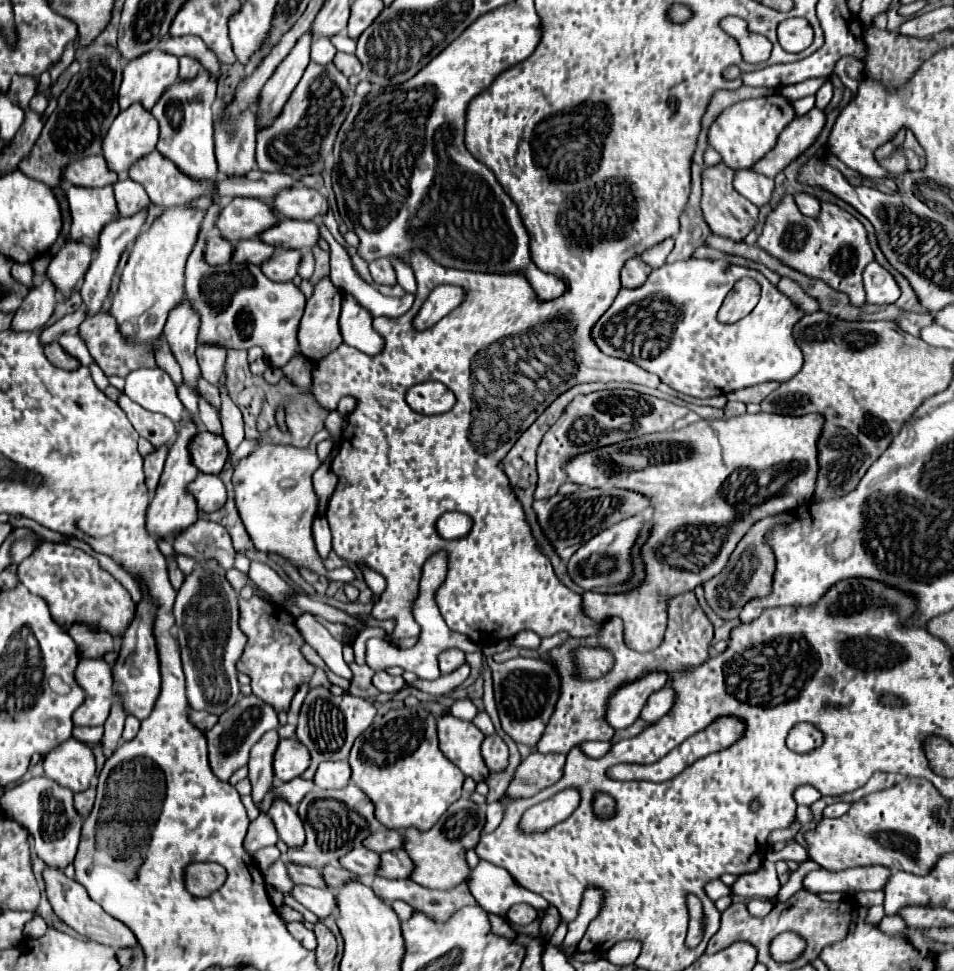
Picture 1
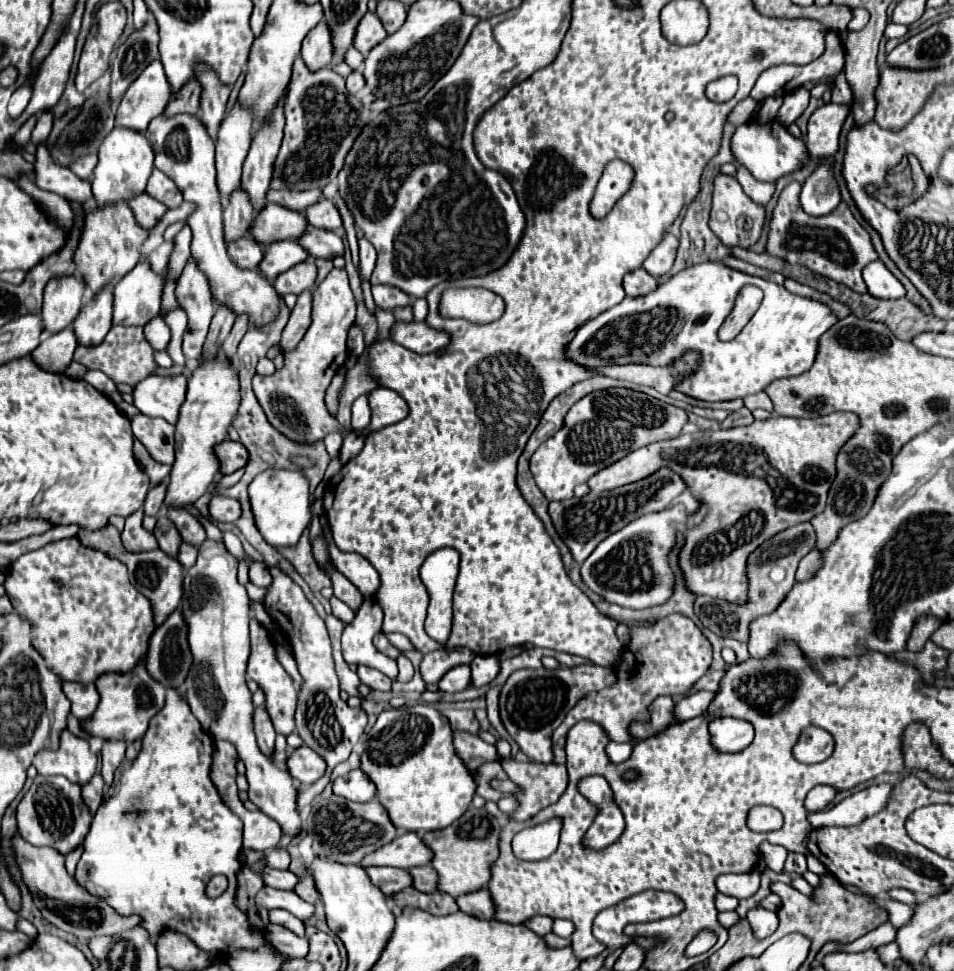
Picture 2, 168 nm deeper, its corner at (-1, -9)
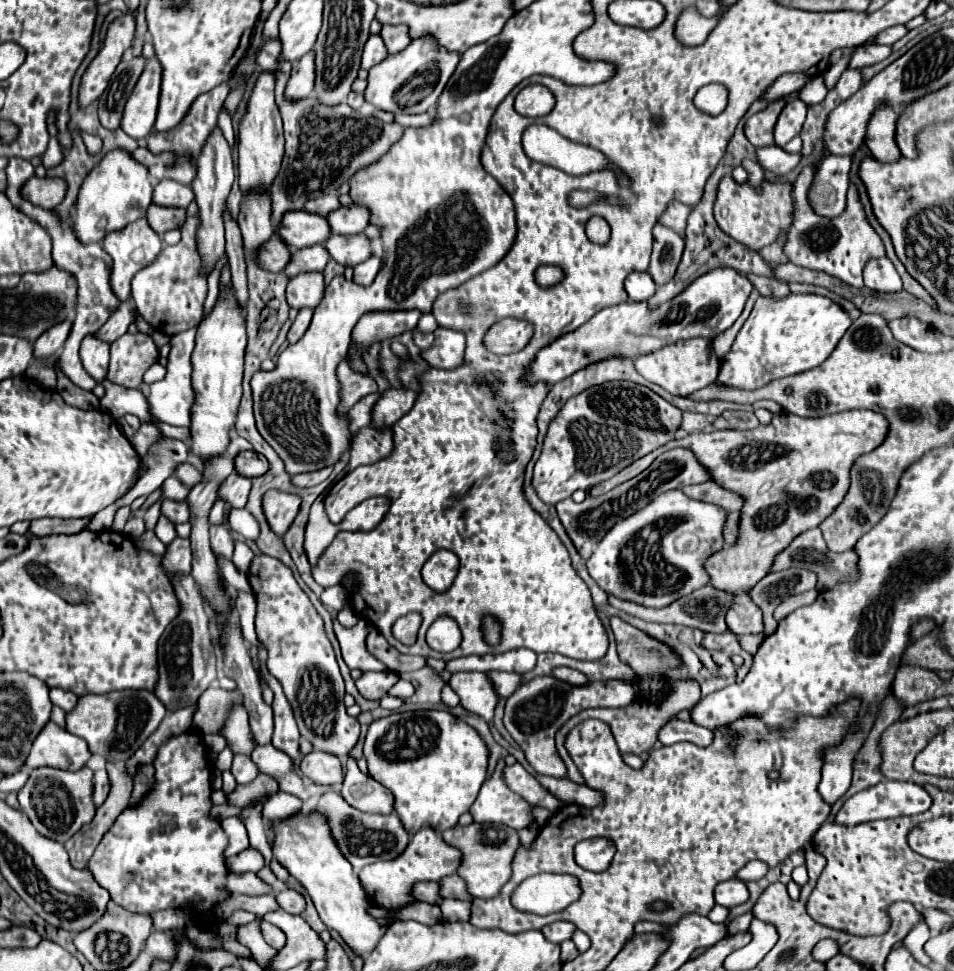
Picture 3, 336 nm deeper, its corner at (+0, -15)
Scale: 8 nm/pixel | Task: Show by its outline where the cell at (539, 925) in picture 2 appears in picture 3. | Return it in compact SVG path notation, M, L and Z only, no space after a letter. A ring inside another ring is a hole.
M553 922L553 924L547 924L541 928L541 934L549 940L549 942L563 942L563 940L569 940L573 936L573 930L575 926L571 922Z

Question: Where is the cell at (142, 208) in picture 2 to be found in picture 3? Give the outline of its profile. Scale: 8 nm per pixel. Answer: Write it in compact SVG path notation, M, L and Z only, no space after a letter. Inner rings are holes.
M151 204L147 208L147 216L145 218L151 224L151 228L161 236L167 230L181 228L181 224L185 222L185 210L183 208L163 208L163 206Z

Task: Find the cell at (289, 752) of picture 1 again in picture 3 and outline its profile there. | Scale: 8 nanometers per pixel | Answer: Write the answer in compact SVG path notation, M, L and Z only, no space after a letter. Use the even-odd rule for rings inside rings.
M309 752L303 756L299 770L303 776L323 786L341 784L343 780L343 762L327 752Z

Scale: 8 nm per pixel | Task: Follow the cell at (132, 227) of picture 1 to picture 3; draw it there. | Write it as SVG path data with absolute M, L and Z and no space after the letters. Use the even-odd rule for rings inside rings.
M95 334L85 336L83 344L81 344L81 362L85 366L85 370L97 380L101 382L107 374L107 366L109 366L109 344L103 340L95 340Z

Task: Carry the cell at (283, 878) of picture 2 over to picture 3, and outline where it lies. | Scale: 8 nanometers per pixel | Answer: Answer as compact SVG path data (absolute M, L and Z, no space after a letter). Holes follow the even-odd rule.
M243 872L243 874L229 874L227 876L227 890L231 894L247 894L247 896L261 896L273 892L273 888L263 882L255 872Z

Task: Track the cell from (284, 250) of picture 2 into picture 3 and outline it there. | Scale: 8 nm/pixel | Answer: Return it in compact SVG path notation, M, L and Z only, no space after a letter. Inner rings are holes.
M321 244L311 248L291 250L291 260L287 262L287 268L283 270L283 274L287 274L287 278L293 278L301 272L313 272L313 270L321 272L327 262L329 262L329 254Z

